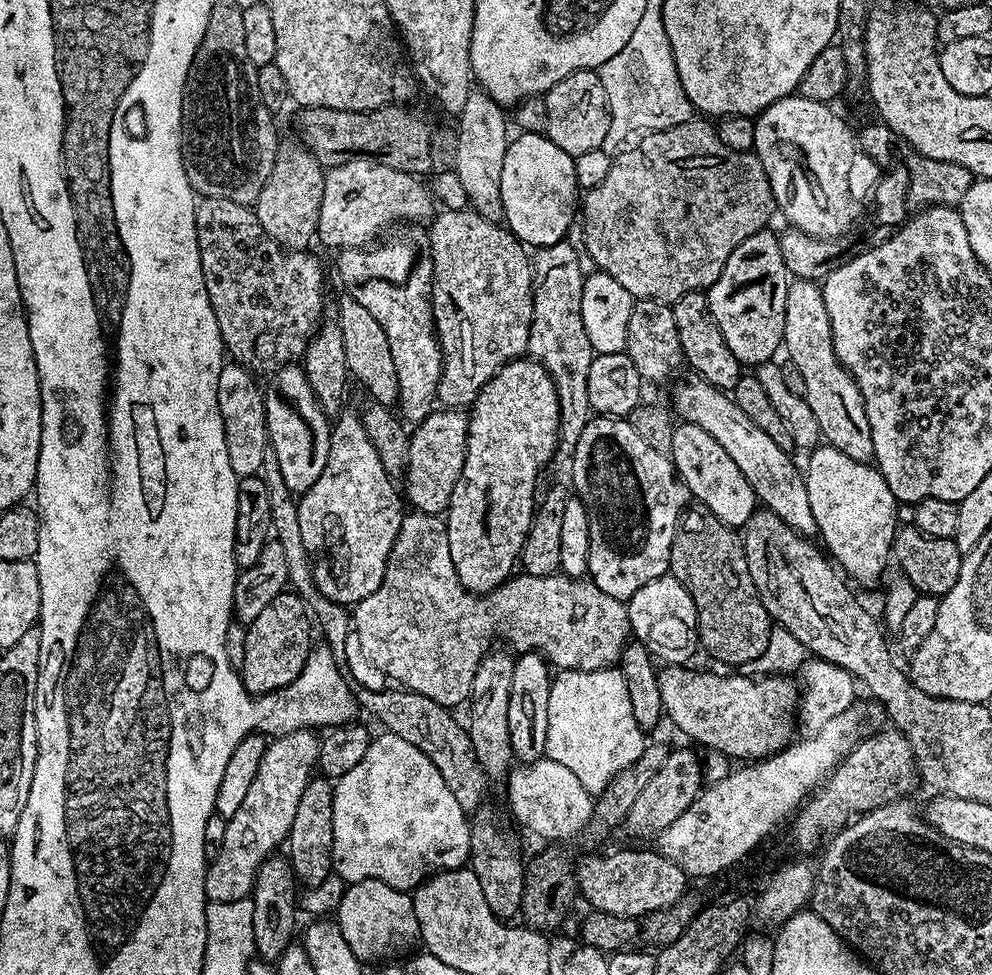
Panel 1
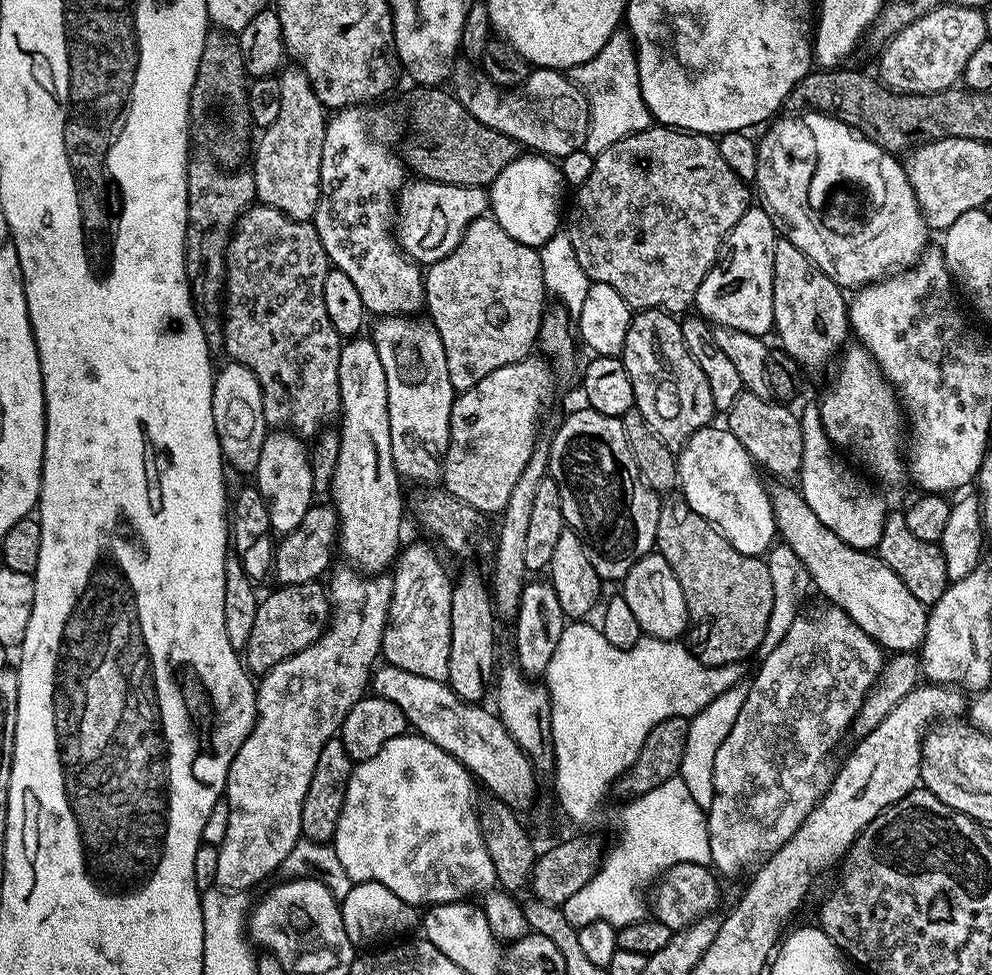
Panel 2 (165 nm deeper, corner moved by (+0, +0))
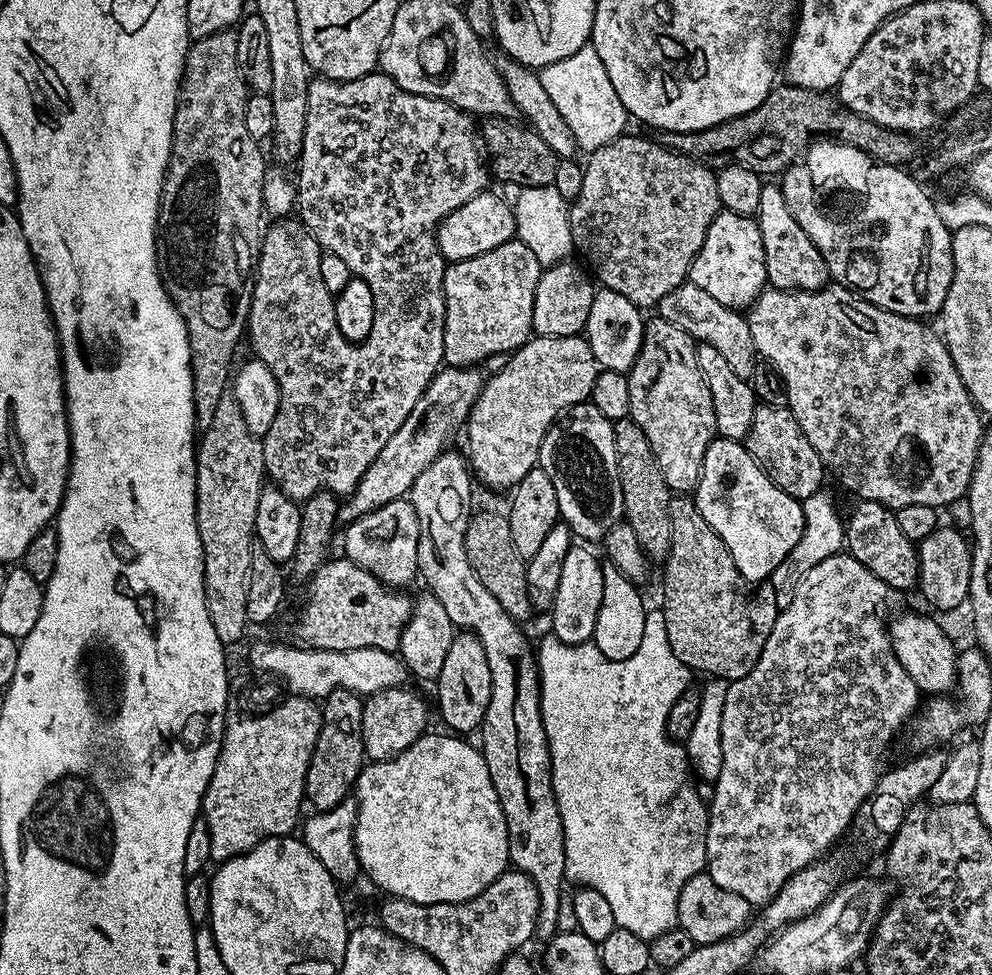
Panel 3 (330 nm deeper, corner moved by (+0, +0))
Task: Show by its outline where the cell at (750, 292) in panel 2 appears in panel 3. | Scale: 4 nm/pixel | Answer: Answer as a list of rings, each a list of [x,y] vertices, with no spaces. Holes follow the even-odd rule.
[[[727,210],[717,212],[690,266],[688,280],[694,286],[698,286],[698,290],[706,290],[710,298],[722,302],[722,306],[737,310],[751,308],[768,284],[762,234],[755,219]]]

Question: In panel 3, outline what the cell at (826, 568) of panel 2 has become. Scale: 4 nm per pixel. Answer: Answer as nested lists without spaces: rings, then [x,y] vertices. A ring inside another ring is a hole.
[[[908,612],[896,621],[887,625],[888,636],[892,640],[892,649],[902,662],[902,670],[914,678],[917,688],[924,694],[948,694],[956,684],[956,658],[958,648],[952,645],[950,637],[936,620],[928,616],[919,616],[916,612]]]

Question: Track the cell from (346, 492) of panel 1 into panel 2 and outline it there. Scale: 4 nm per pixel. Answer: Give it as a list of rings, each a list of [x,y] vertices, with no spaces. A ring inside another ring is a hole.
[[[361,334],[345,339],[340,346],[340,357],[338,358],[338,382],[340,383],[340,407],[342,415],[338,420],[338,431],[340,433],[340,449],[338,450],[338,466],[334,468],[334,478],[330,489],[330,500],[336,509],[338,517],[338,552],[344,555],[351,567],[364,574],[380,574],[393,567],[398,553],[401,551],[400,523],[404,520],[404,500],[400,497],[400,484],[402,478],[396,472],[394,458],[390,454],[390,418],[388,417],[388,391],[386,390],[386,370],[382,370],[382,358],[378,358],[376,344],[367,335]]]

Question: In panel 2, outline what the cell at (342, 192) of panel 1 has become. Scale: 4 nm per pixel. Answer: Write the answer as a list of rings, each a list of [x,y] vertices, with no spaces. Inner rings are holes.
[[[409,179],[395,201],[395,241],[411,261],[420,266],[433,264],[451,254],[460,245],[470,222],[485,215],[488,209],[489,195],[481,185],[464,187],[461,184]]]

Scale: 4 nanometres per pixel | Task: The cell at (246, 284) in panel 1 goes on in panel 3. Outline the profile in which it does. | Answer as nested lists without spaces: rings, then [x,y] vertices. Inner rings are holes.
[[[368,73],[364,76],[345,79],[330,79],[325,76],[313,77],[307,88],[306,130],[303,132],[303,146],[300,148],[298,178],[295,179],[297,189],[297,213],[304,224],[293,218],[280,218],[272,229],[263,233],[260,241],[260,254],[256,257],[256,274],[252,282],[252,305],[248,311],[246,340],[252,343],[257,357],[272,371],[276,385],[280,391],[278,398],[278,414],[274,414],[274,422],[270,422],[270,430],[262,438],[264,446],[264,471],[267,479],[275,487],[280,488],[292,500],[303,502],[319,492],[330,492],[337,498],[347,497],[358,486],[362,474],[382,454],[382,446],[394,438],[398,426],[406,422],[410,410],[414,410],[414,402],[422,398],[426,386],[444,364],[445,340],[445,294],[444,270],[446,261],[436,244],[436,229],[440,221],[453,213],[470,198],[489,187],[490,168],[482,151],[481,141],[477,136],[478,124],[475,119],[452,103],[433,96],[411,94],[402,90],[393,79],[384,73]],[[323,251],[339,256],[348,266],[353,277],[365,281],[374,297],[374,320],[368,337],[359,342],[344,339],[342,330],[338,330],[336,321],[336,302],[334,295],[322,282],[319,260]]]

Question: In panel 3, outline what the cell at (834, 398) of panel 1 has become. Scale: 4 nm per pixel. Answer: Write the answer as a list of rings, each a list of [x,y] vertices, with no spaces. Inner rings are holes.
[[[765,183],[762,198],[758,198],[760,211],[754,219],[760,227],[762,246],[766,254],[766,274],[768,284],[773,288],[786,288],[789,290],[811,290],[823,288],[829,283],[830,273],[818,246],[802,230],[790,210],[784,197],[783,187],[779,183]]]

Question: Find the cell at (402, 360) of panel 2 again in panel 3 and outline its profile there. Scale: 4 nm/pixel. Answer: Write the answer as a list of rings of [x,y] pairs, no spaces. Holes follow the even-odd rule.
[[[453,450],[445,451],[433,464],[426,466],[422,474],[412,483],[410,499],[414,506],[414,514],[418,514],[420,537],[418,538],[418,572],[428,579],[427,591],[442,602],[446,614],[450,614],[450,622],[460,630],[473,632],[482,642],[482,650],[486,650],[486,663],[490,666],[490,706],[486,706],[484,722],[478,729],[478,747],[486,758],[486,766],[490,770],[490,782],[494,782],[494,790],[498,790],[498,802],[502,802],[502,814],[506,818],[508,831],[508,858],[515,871],[526,874],[534,882],[538,892],[538,918],[534,929],[537,937],[547,942],[556,935],[560,920],[560,887],[566,884],[566,846],[562,818],[558,810],[558,802],[552,785],[552,759],[548,749],[546,730],[540,713],[540,669],[536,663],[533,645],[528,645],[521,625],[502,606],[498,606],[498,598],[482,586],[478,574],[470,566],[470,558],[466,558],[464,538],[468,529],[469,517],[464,516],[468,503],[472,500],[473,477],[465,457]]]

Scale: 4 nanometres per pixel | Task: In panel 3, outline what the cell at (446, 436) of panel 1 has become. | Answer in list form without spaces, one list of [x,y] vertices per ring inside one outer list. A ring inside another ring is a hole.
[[[533,335],[507,357],[508,360],[492,377],[483,381],[480,397],[468,414],[468,452],[471,471],[475,479],[492,488],[511,490],[531,468],[537,467],[540,447],[550,426],[565,410],[583,404],[591,397],[598,365],[583,335],[552,337]]]

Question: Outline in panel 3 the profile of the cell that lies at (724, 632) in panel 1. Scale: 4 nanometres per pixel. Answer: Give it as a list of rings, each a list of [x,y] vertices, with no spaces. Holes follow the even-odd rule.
[[[684,494],[673,495],[670,502],[670,522],[672,523],[672,541],[664,567],[664,605],[662,611],[666,622],[666,638],[674,658],[682,662],[693,673],[705,672],[704,676],[727,680],[742,678],[754,670],[770,630],[774,630],[776,613],[774,590],[768,582],[748,580],[738,570],[726,542],[718,538],[716,531],[702,518],[696,509],[695,499]]]

